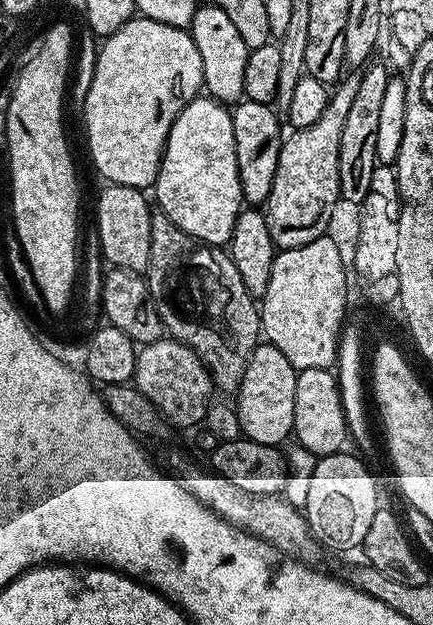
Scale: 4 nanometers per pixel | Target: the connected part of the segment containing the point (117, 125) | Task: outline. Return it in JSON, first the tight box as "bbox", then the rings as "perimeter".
{"bbox":[83,16,203,191],"perimeter":[[[142,16],[130,18],[117,32],[113,32],[108,38],[102,39],[103,47],[99,50],[99,55],[95,58],[95,71],[91,74],[91,83],[87,86],[87,99],[83,102],[83,122],[87,125],[87,150],[91,153],[91,162],[95,165],[95,170],[107,184],[116,186],[128,186],[146,191],[154,187],[159,166],[163,162],[163,150],[167,146],[167,137],[173,128],[173,120],[181,111],[190,104],[194,98],[200,97],[203,85],[203,69],[201,68],[201,52],[197,52],[197,44],[191,38],[190,33],[184,27],[173,24],[161,24],[157,20],[149,20]]]}

